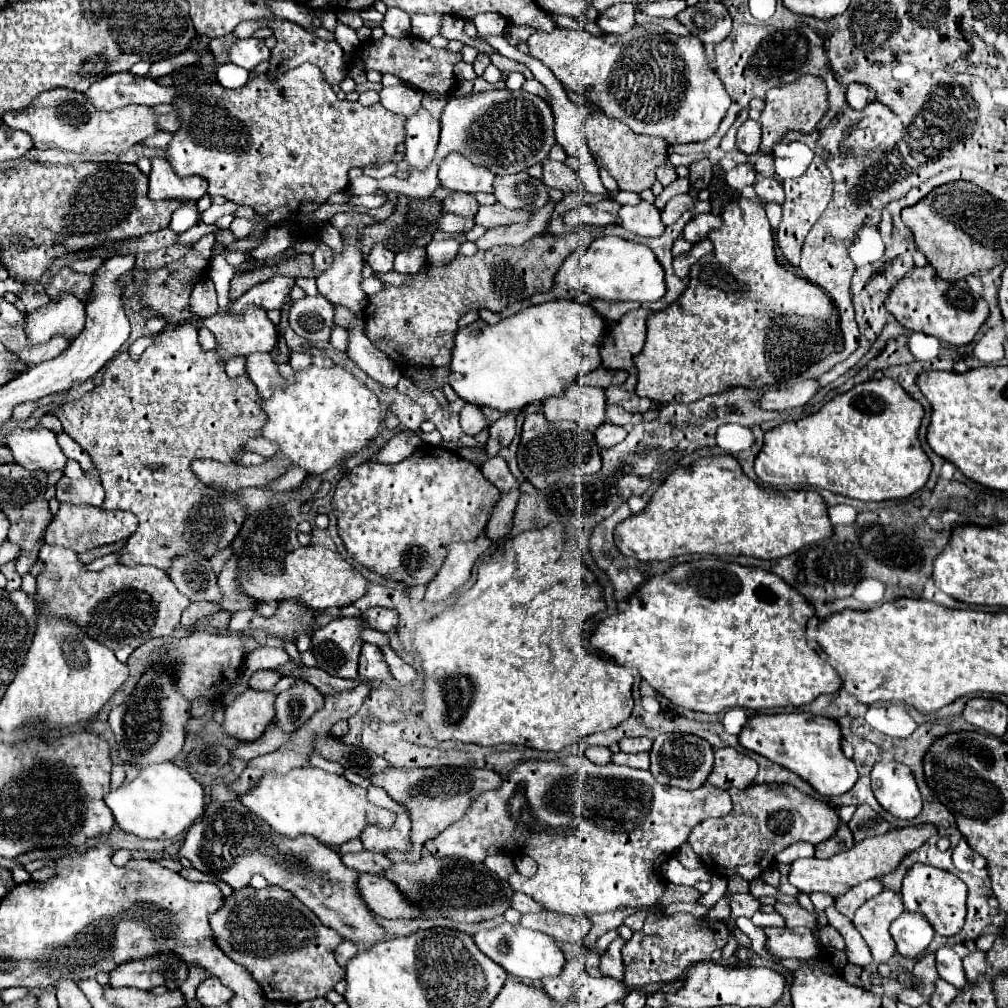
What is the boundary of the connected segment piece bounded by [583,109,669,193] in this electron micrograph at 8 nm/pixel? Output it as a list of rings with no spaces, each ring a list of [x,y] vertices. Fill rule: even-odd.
[[[589,109],[589,115],[583,125],[583,133],[589,143],[591,153],[597,155],[605,163],[609,173],[619,183],[621,191],[641,193],[643,189],[651,189],[651,185],[655,181],[655,169],[659,165],[667,163],[669,153],[667,153],[667,145],[663,141],[657,141],[657,137],[649,137],[649,135],[637,135],[627,125],[623,125],[617,119],[605,117],[605,113],[601,113],[601,111],[597,113],[597,111]]]

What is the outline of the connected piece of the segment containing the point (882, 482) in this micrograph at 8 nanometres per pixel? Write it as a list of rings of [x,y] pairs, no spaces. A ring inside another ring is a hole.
[[[887,377],[871,379],[855,385],[847,393],[833,397],[817,413],[803,417],[799,421],[783,423],[767,431],[753,469],[761,481],[773,485],[819,487],[861,501],[905,499],[917,489],[921,489],[931,473],[931,461],[917,439],[921,419],[923,419],[921,403],[913,401],[905,393],[905,389],[897,385],[897,381]]]

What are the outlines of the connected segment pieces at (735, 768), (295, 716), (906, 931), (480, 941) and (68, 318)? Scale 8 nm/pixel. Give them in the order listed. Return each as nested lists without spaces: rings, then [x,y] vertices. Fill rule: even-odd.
[[[733,747],[715,749],[715,767],[707,777],[707,783],[719,789],[745,789],[757,775],[757,761],[739,753]]]
[[[297,679],[287,691],[277,695],[277,723],[285,731],[297,731],[323,705],[323,695],[309,681]]]
[[[901,913],[889,927],[891,937],[897,943],[897,951],[903,957],[919,957],[931,943],[935,931],[921,913]]]
[[[501,923],[493,929],[481,929],[473,935],[475,945],[497,965],[501,965],[507,973],[517,975],[517,977],[527,977],[527,979],[541,979],[541,977],[555,977],[561,973],[565,965],[565,957],[561,949],[557,947],[555,939],[533,929],[525,929],[519,923]]]
[[[65,293],[61,301],[51,301],[43,309],[27,315],[25,319],[25,335],[29,337],[29,345],[47,343],[53,337],[61,335],[67,341],[77,339],[85,325],[85,307],[77,297]]]

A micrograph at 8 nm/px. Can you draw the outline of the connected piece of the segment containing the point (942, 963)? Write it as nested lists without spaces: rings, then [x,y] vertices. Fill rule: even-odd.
[[[941,947],[935,955],[937,955],[939,977],[961,989],[961,985],[965,985],[965,971],[961,967],[961,957],[949,947]]]

